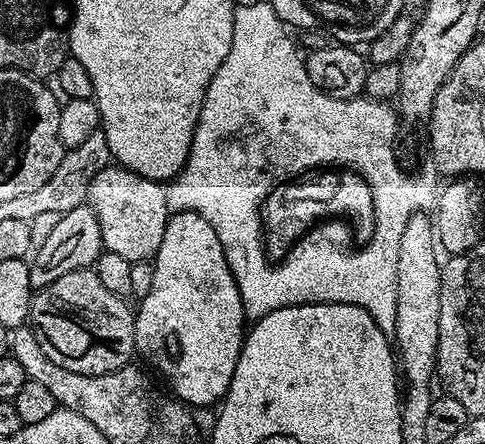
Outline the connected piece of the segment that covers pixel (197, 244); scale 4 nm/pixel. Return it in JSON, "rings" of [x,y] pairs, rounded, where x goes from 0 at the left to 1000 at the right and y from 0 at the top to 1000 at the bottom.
{"rings":[[[369,473],[351,480],[348,502],[336,514],[336,550],[328,550],[328,568],[311,588],[320,613],[320,640],[311,640],[311,658],[303,658],[303,667],[289,673],[285,689],[291,691],[280,691],[274,718],[280,795],[289,804],[293,797],[348,858],[351,872],[346,869],[346,876],[384,914],[392,919],[408,919],[406,914],[445,917],[456,899],[464,894],[468,874],[476,865],[476,847],[485,847],[485,820],[493,820],[493,793],[497,791],[497,777],[505,770],[509,750],[509,718],[501,694],[501,676],[493,667],[485,622],[464,583],[460,550],[452,550],[452,532],[443,532],[443,514],[435,514],[435,505],[419,486],[410,486],[398,473]]]}

